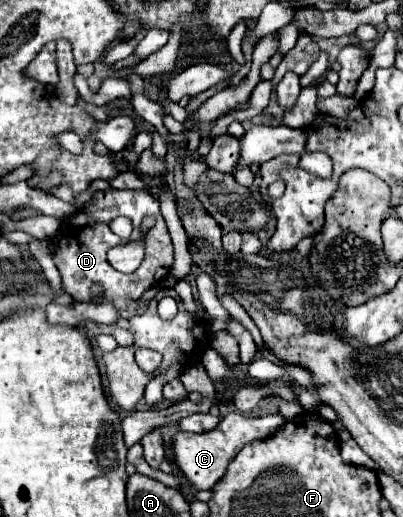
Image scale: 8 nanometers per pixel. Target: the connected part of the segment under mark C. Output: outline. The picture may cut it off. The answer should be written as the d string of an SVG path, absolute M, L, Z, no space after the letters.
M231 412L211 432L205 432L205 434L177 432L177 436L173 440L175 462L193 488L209 490L217 484L217 480L221 480L225 476L227 464L233 460L233 456L235 456L235 452L239 452L239 448L243 448L251 440L259 440L261 436L271 436L271 432L275 432L275 428L279 428L283 424L283 420L285 418L279 414L249 418L249 416L243 416L239 412Z

